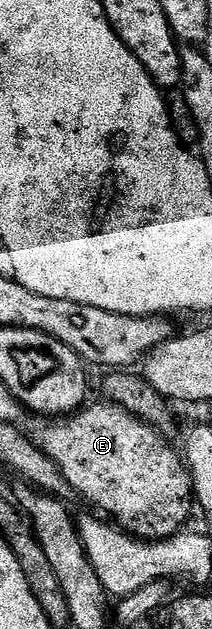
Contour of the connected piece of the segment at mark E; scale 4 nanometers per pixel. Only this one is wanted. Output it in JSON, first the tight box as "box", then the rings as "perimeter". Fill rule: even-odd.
{"box":[29,401,193,540],"perimeter":[[[110,401],[93,403],[66,417],[51,417],[46,421],[39,421],[39,424],[29,431],[30,438],[34,439],[37,446],[63,472],[72,492],[84,495],[99,513],[136,538],[161,540],[182,532],[185,527],[183,522],[191,515],[191,503],[193,507],[191,472],[184,456],[180,452],[178,455],[155,432],[158,430],[152,424],[144,423],[136,415],[130,415],[124,407],[118,407]]]}

